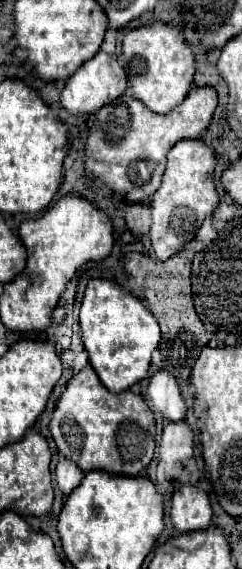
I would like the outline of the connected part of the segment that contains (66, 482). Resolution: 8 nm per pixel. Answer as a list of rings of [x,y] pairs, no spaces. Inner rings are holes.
[[[61,459],[55,467],[55,475],[57,475],[57,485],[61,487],[61,491],[69,495],[81,483],[85,473],[71,459]]]

